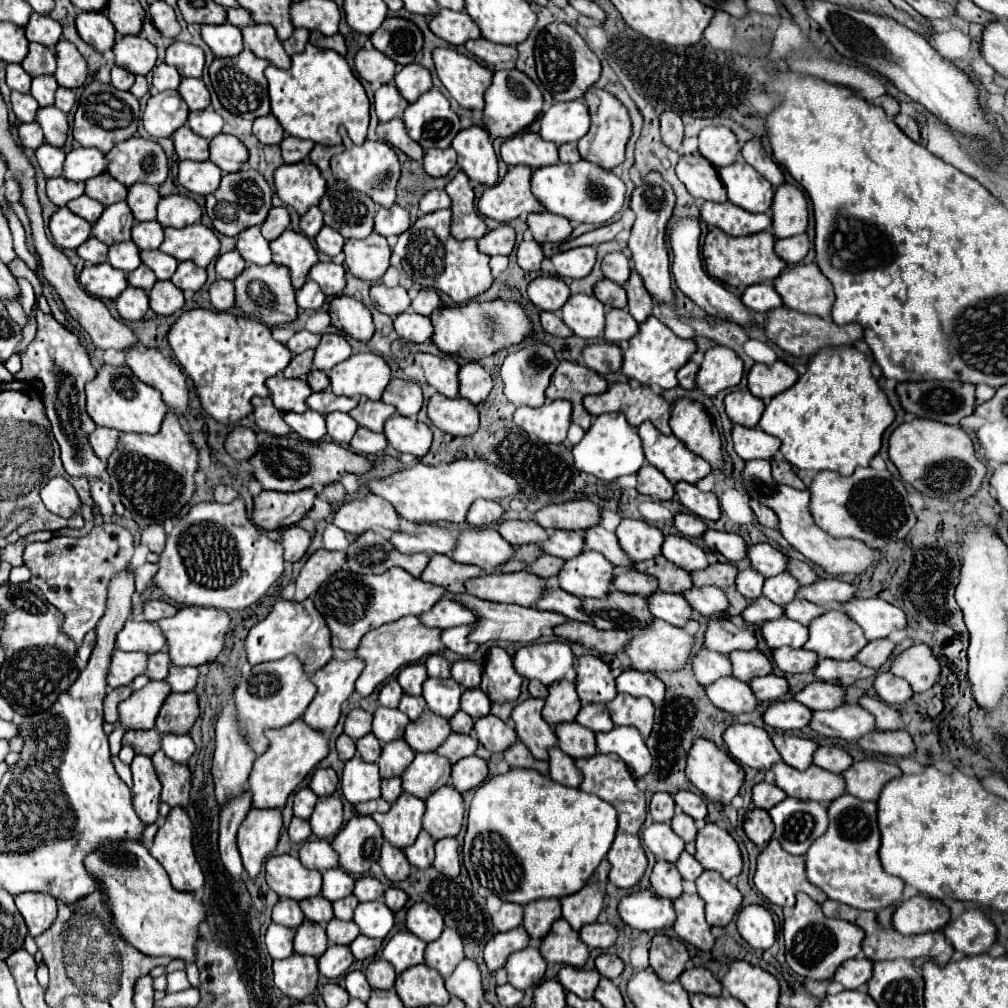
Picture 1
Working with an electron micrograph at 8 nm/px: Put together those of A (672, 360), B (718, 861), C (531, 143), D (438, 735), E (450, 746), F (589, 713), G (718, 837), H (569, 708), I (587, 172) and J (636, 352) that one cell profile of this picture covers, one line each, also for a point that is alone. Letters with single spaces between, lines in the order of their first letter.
A J
B G
C
D
E
F
H
I

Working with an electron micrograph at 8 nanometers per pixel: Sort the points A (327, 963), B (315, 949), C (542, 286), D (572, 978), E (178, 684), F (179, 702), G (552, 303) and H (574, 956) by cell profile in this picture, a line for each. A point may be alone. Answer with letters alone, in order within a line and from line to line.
A
B
C G
D
E
F
H

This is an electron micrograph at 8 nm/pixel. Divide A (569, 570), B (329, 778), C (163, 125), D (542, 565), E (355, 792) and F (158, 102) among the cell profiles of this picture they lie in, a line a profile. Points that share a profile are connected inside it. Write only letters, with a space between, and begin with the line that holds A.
A
B
C F
D
E

